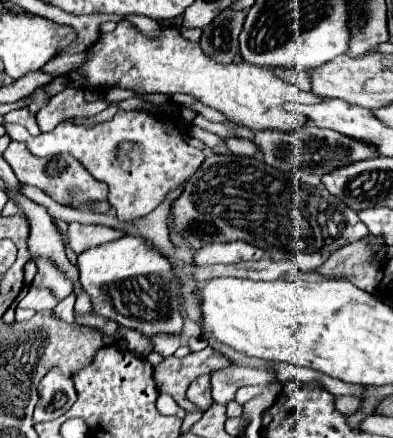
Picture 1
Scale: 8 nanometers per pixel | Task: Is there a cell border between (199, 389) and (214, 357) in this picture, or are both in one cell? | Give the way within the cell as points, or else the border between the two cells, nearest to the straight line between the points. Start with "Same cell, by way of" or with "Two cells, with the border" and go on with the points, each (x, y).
Two cells, with the border (199, 411), (198, 407), (189, 401), (186, 392), (189, 385), (197, 377), (210, 374)

